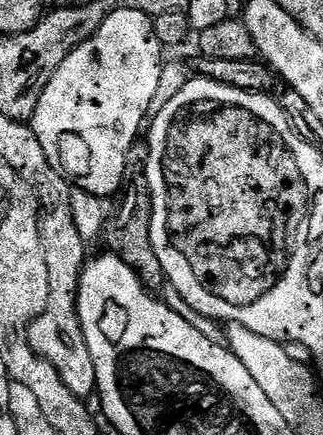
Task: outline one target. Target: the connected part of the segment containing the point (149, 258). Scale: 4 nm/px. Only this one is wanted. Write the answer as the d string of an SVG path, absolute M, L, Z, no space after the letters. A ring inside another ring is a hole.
M137 138L127 153L127 165L123 173L120 199L121 208L117 216L110 218L104 225L103 242L112 254L118 255L132 271L137 273L141 284L150 289L165 287L167 280L163 273L163 265L159 265L159 257L155 257L155 245L151 245L151 189L145 176L145 162L149 156L149 144L144 138ZM125 195L125 196L124 196Z

